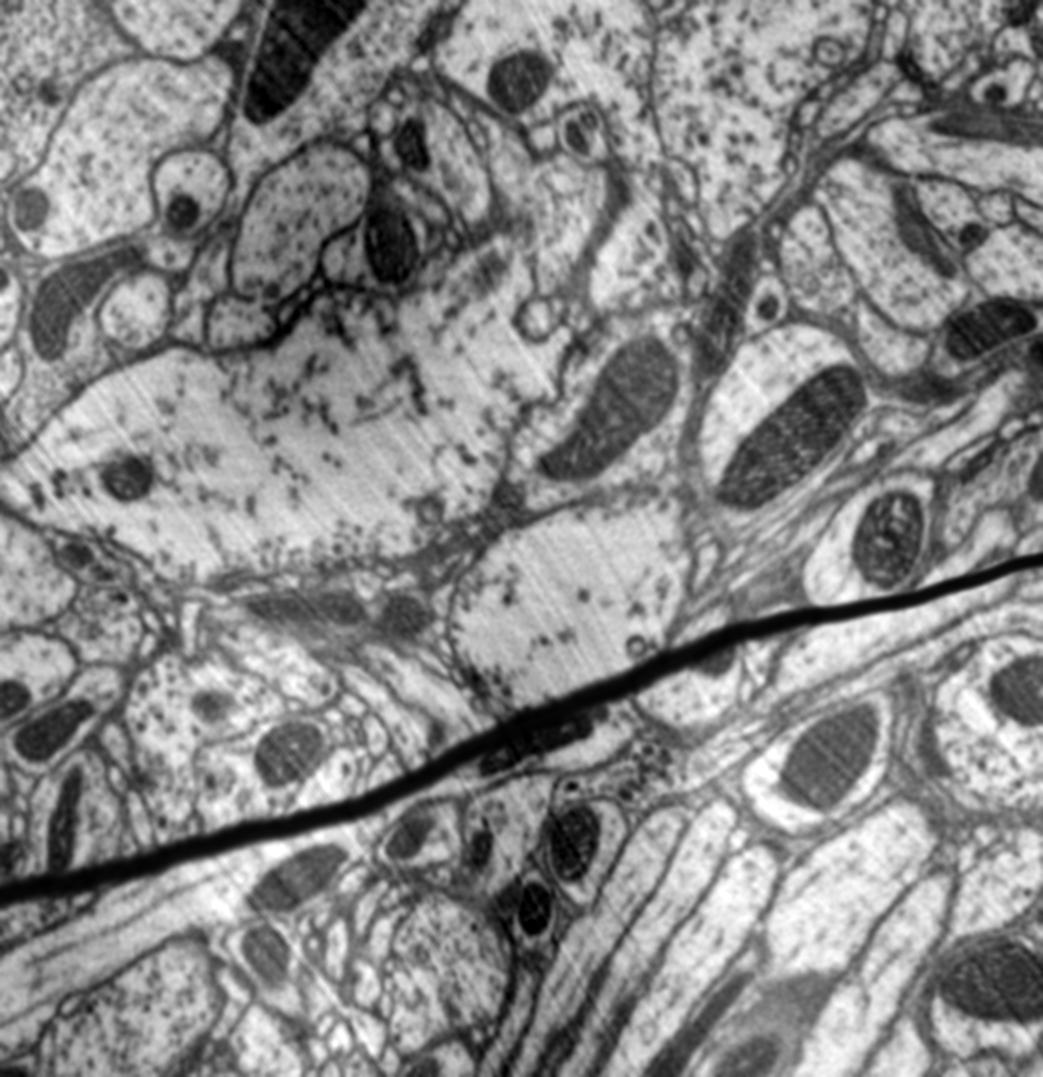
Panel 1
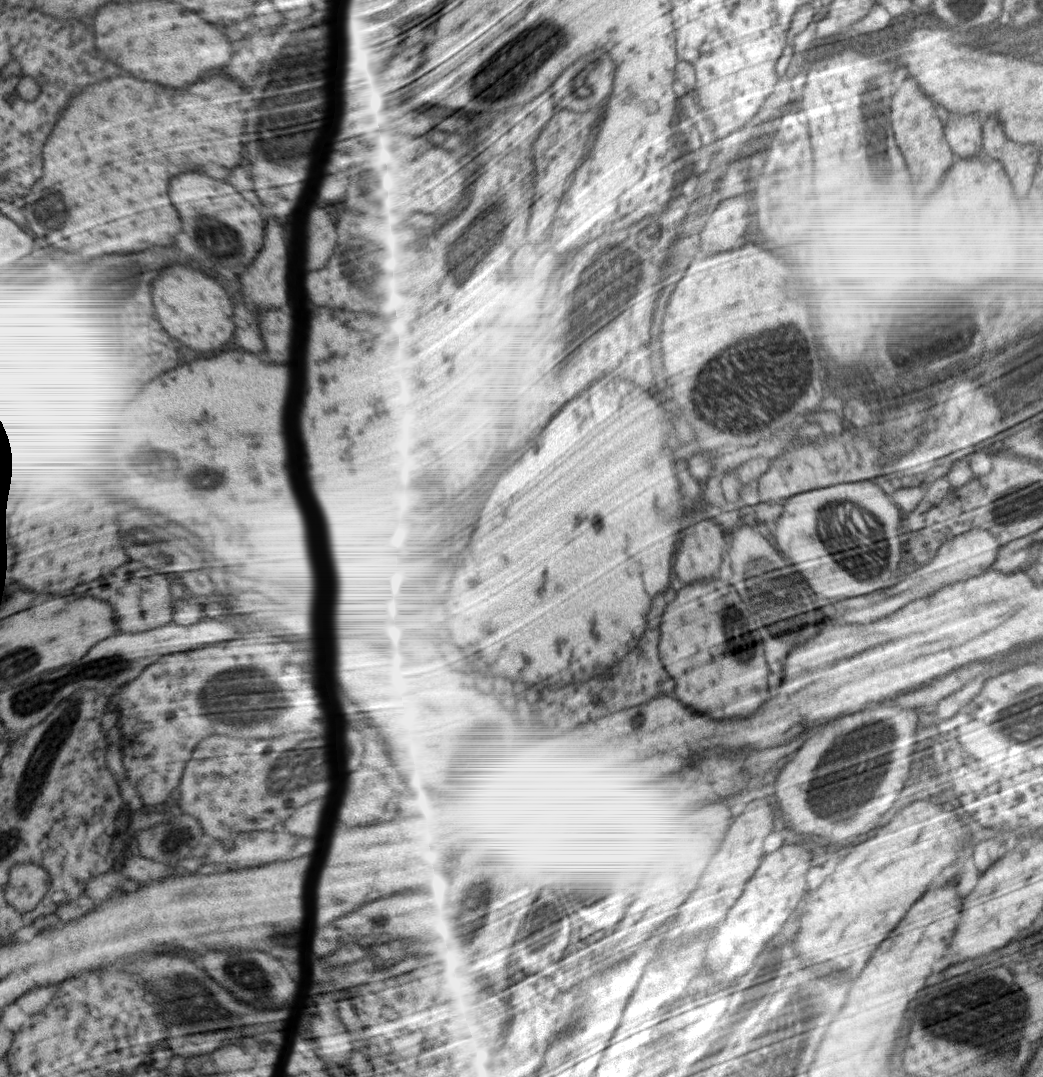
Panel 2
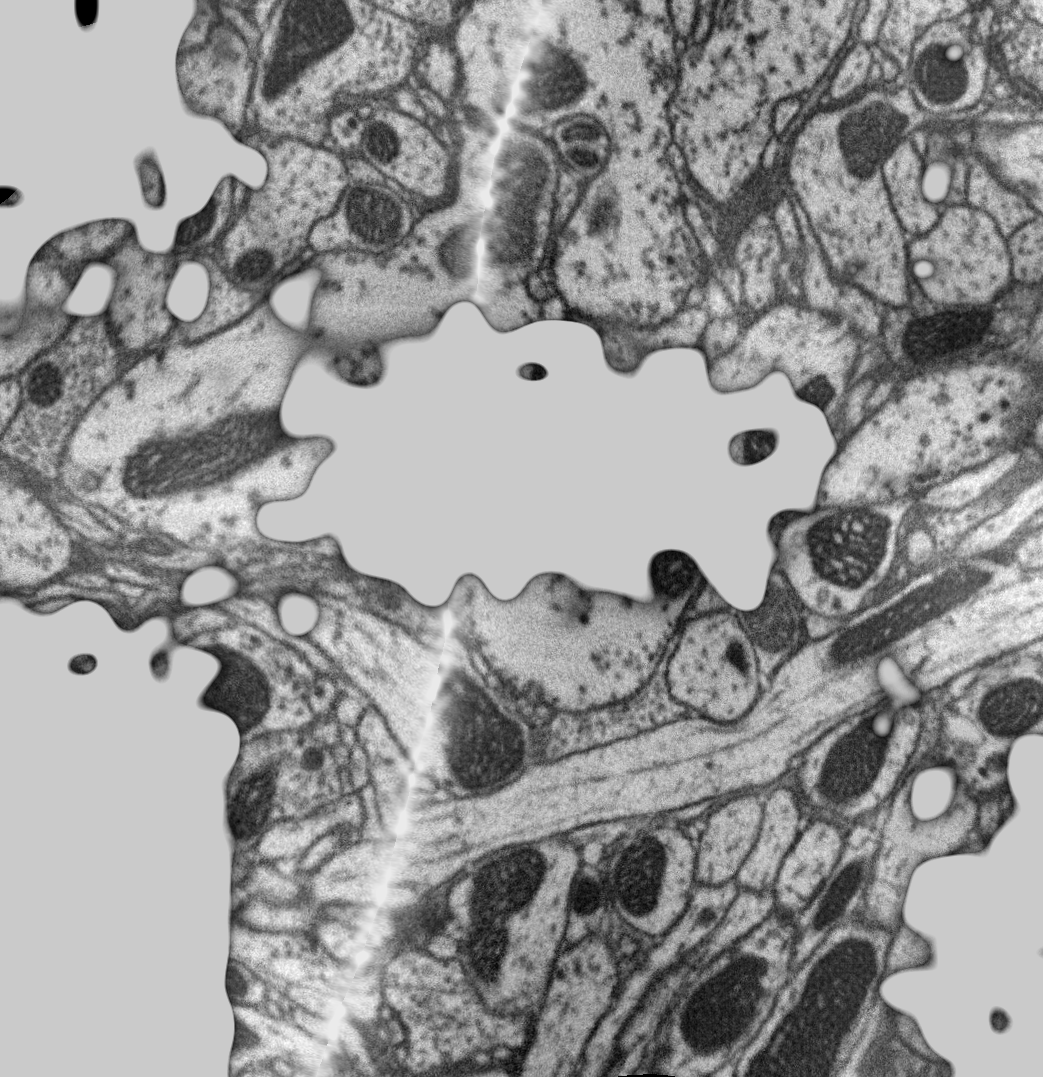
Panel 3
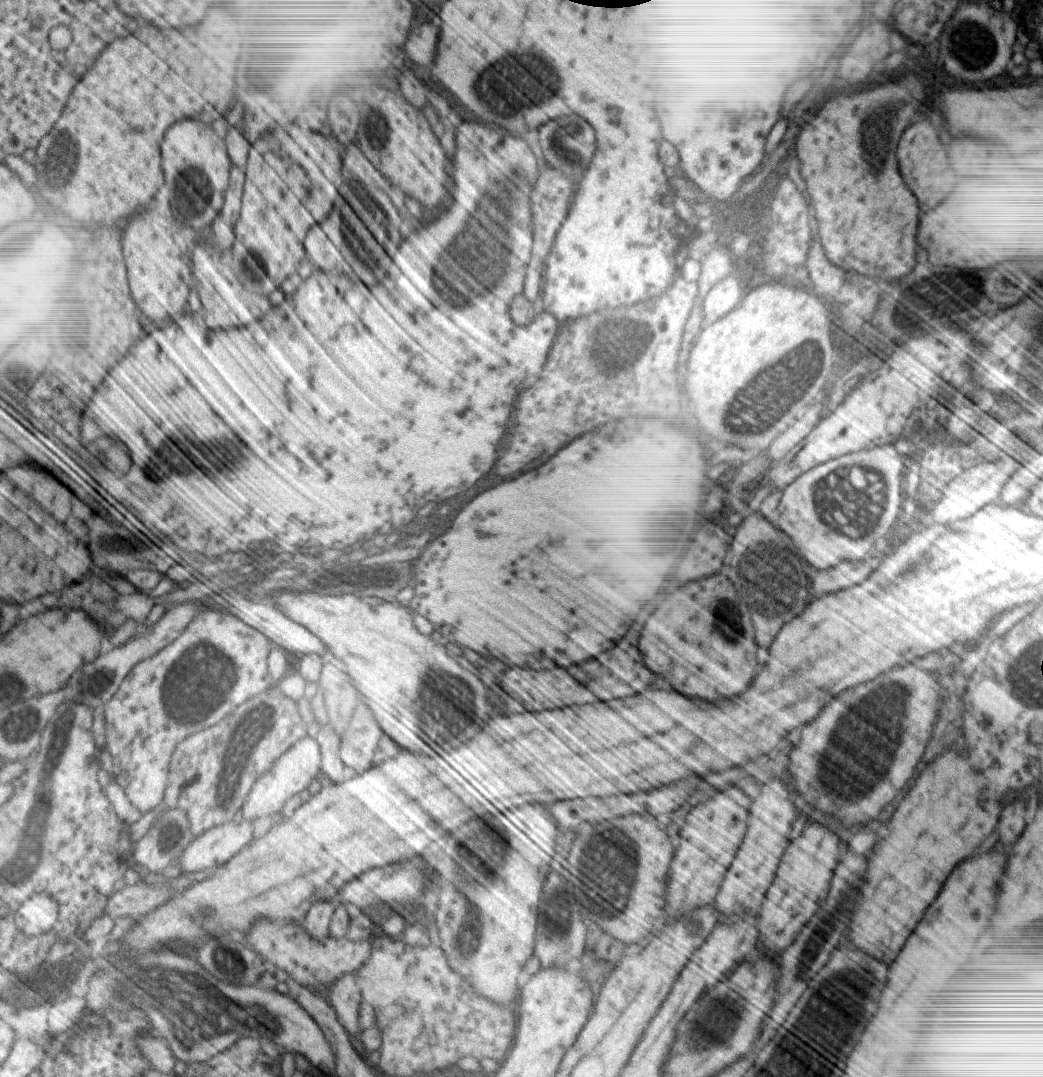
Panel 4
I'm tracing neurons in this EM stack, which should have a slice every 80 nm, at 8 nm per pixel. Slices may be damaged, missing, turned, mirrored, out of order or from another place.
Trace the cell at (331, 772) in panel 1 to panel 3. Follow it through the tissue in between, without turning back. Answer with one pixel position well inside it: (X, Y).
(293, 838)

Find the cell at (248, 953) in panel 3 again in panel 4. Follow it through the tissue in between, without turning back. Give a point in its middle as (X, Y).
(314, 965)

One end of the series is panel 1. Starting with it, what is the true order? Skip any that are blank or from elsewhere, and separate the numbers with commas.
1, 2, 4, 3

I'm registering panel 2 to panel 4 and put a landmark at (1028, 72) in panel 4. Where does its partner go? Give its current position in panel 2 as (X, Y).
(1015, 26)

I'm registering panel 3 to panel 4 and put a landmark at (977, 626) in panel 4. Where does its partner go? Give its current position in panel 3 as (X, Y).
(949, 671)

